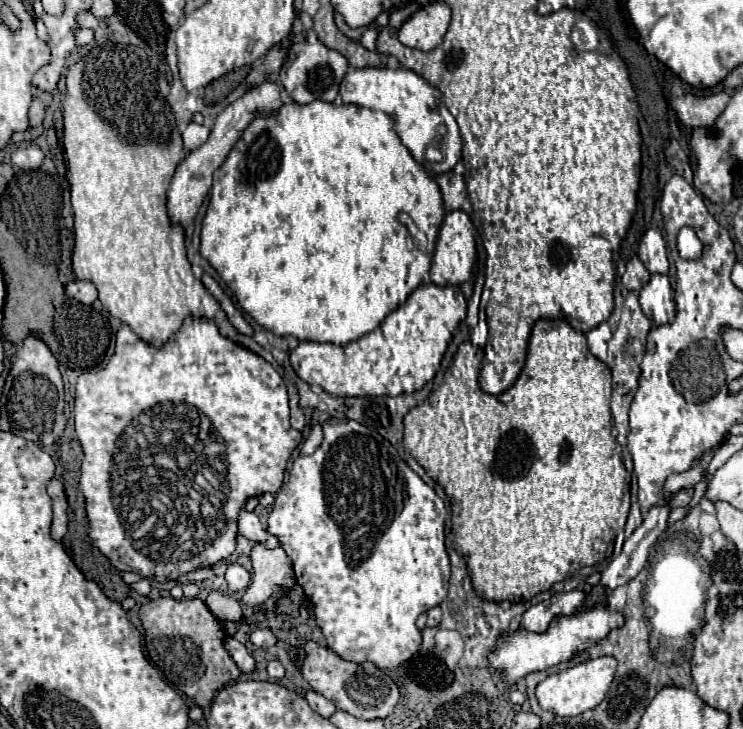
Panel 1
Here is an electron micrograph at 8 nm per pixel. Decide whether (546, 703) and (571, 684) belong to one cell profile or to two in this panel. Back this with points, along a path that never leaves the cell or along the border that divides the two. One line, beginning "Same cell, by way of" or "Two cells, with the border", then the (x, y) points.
Same cell, by way of (574, 685)

